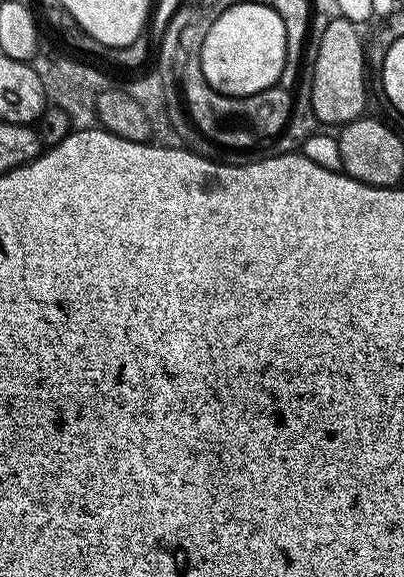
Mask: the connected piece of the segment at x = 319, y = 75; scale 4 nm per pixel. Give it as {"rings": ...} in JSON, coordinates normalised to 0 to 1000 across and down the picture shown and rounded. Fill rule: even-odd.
{"rings":[[[829,31],[804,43],[782,81],[782,104],[767,111],[777,196],[802,217],[876,211],[903,198],[911,184],[903,62],[891,62],[894,49],[864,33]]]}

